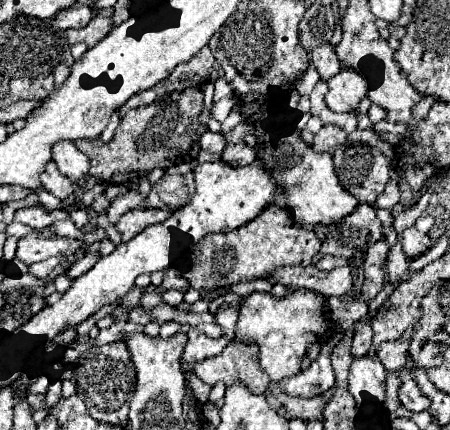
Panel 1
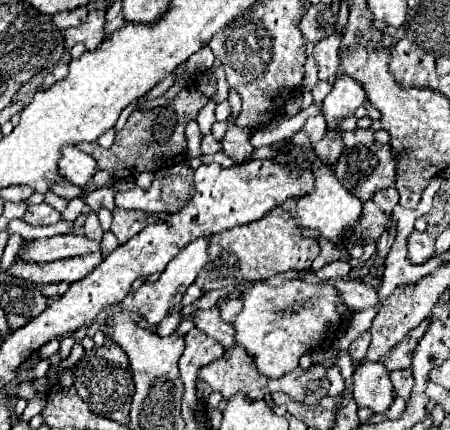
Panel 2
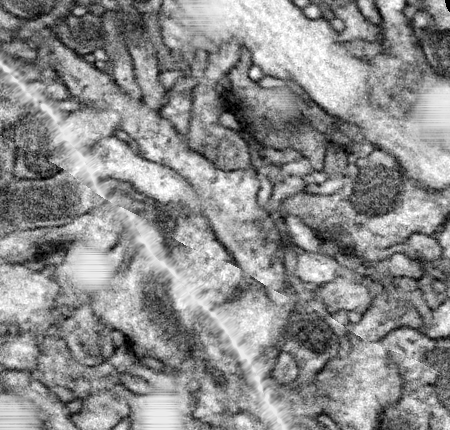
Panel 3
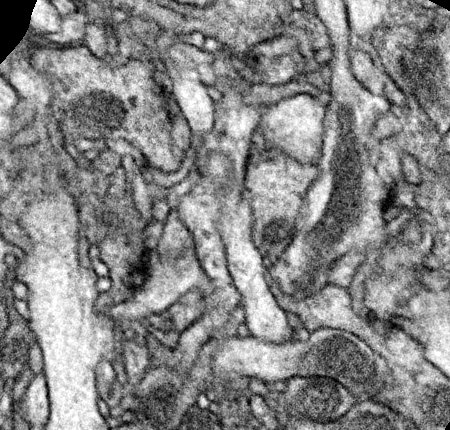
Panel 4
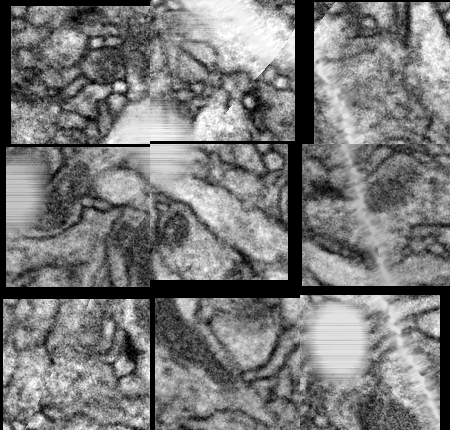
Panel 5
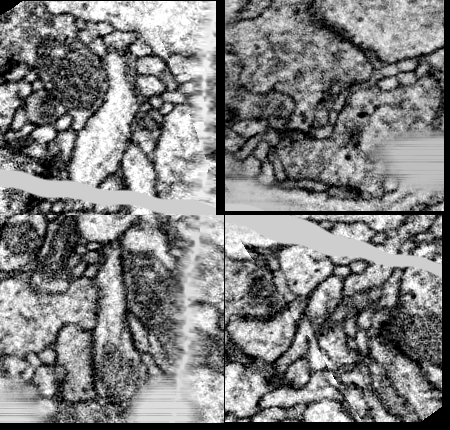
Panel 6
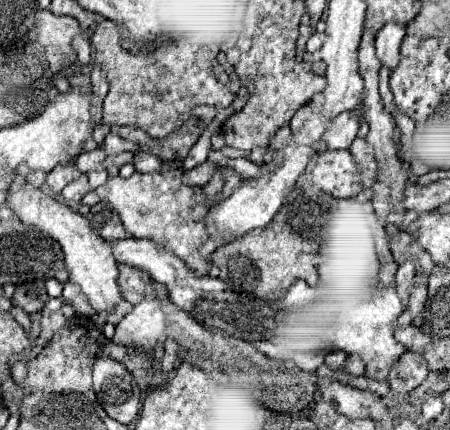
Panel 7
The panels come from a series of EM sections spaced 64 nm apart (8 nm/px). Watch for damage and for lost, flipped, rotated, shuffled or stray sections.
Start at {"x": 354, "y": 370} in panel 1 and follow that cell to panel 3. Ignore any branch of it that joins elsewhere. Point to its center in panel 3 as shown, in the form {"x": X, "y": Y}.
{"x": 100, "y": 413}

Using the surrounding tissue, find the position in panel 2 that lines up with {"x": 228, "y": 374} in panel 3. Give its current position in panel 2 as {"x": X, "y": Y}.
{"x": 369, "y": 261}

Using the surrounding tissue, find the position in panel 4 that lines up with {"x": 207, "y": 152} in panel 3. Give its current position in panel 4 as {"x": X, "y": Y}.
{"x": 191, "y": 258}

